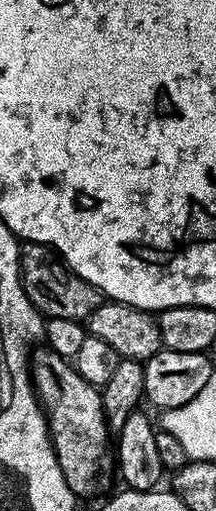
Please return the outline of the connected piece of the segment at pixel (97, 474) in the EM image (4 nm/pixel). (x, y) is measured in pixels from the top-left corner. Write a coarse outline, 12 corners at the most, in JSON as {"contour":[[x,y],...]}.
{"contour":[[48,348],[31,377],[74,495],[115,466],[100,389]]}

